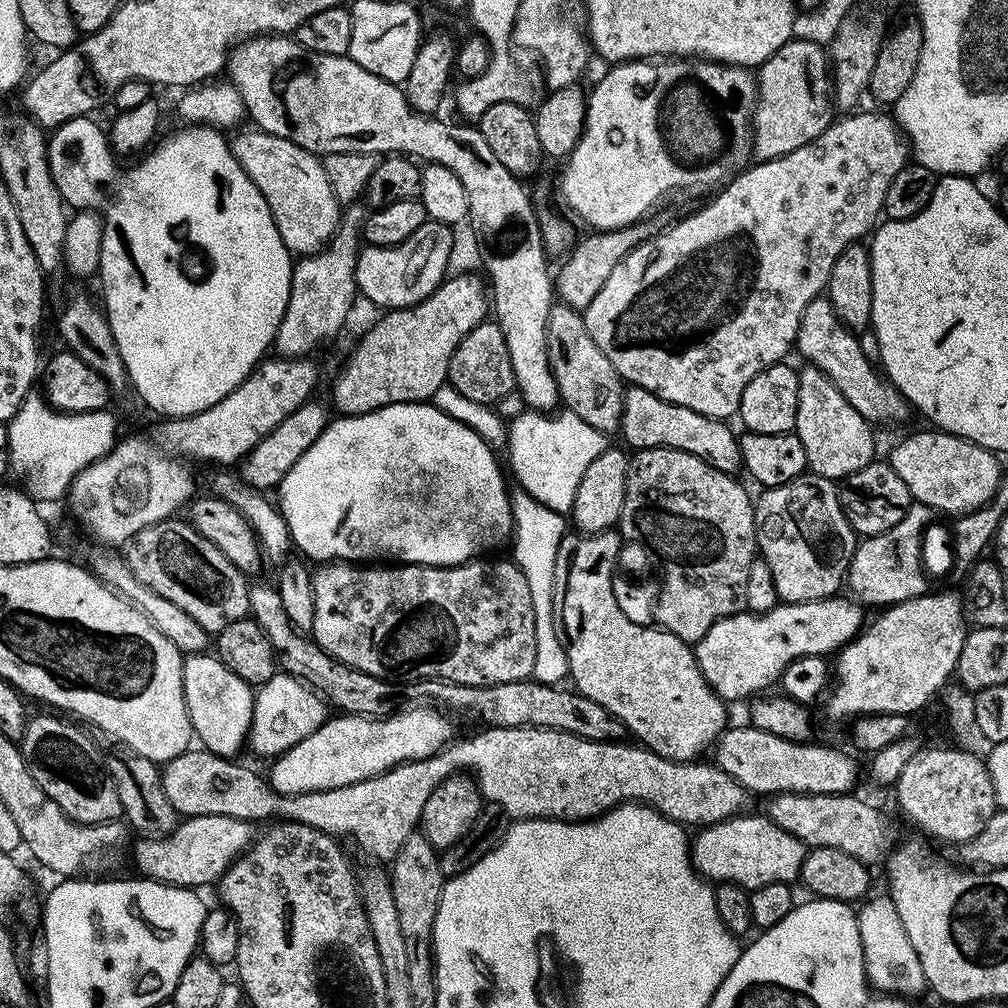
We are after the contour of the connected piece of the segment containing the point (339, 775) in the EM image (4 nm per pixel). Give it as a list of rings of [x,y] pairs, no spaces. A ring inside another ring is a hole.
[[[408,706],[390,716],[336,714],[314,734],[271,761],[270,785],[275,792],[293,796],[299,792],[325,792],[369,780],[398,764],[433,756],[449,747],[453,721],[435,706]]]

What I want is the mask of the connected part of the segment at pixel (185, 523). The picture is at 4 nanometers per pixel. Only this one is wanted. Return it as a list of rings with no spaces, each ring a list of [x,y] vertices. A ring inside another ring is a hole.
[[[169,518],[138,530],[126,545],[126,559],[130,570],[154,594],[174,602],[174,606],[186,610],[202,630],[209,634],[220,632],[230,622],[238,622],[249,615],[248,589],[245,573],[238,571],[202,534],[198,534],[187,519]]]

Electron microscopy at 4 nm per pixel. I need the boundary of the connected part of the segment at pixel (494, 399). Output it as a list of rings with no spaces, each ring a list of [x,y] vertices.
[[[485,318],[470,330],[470,334],[466,334],[466,338],[462,338],[462,342],[458,342],[450,358],[447,383],[454,390],[458,390],[462,398],[470,398],[470,402],[489,406],[495,406],[500,399],[516,388],[510,350],[506,348],[506,334],[502,334],[495,319]]]

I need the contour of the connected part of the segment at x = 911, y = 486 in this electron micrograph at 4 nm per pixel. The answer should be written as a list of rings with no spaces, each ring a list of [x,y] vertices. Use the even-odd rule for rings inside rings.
[[[939,430],[928,431],[932,432],[916,432],[898,441],[890,457],[894,474],[906,482],[906,490],[910,490],[913,501],[925,504],[937,513],[951,514],[972,512],[987,504],[998,490],[1001,457],[961,436],[952,436]]]

